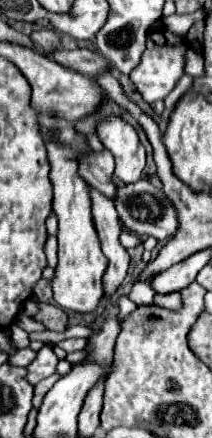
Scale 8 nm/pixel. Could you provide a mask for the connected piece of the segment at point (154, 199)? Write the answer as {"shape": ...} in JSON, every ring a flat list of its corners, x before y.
{"shape":[[146,179,118,187,114,203,116,203,118,215,120,215,120,221,124,223,124,227,136,231,138,235,152,235,158,241,164,241,164,239,174,237,174,233,178,231,178,211,170,203,170,199,162,193,162,189,154,187]]}

